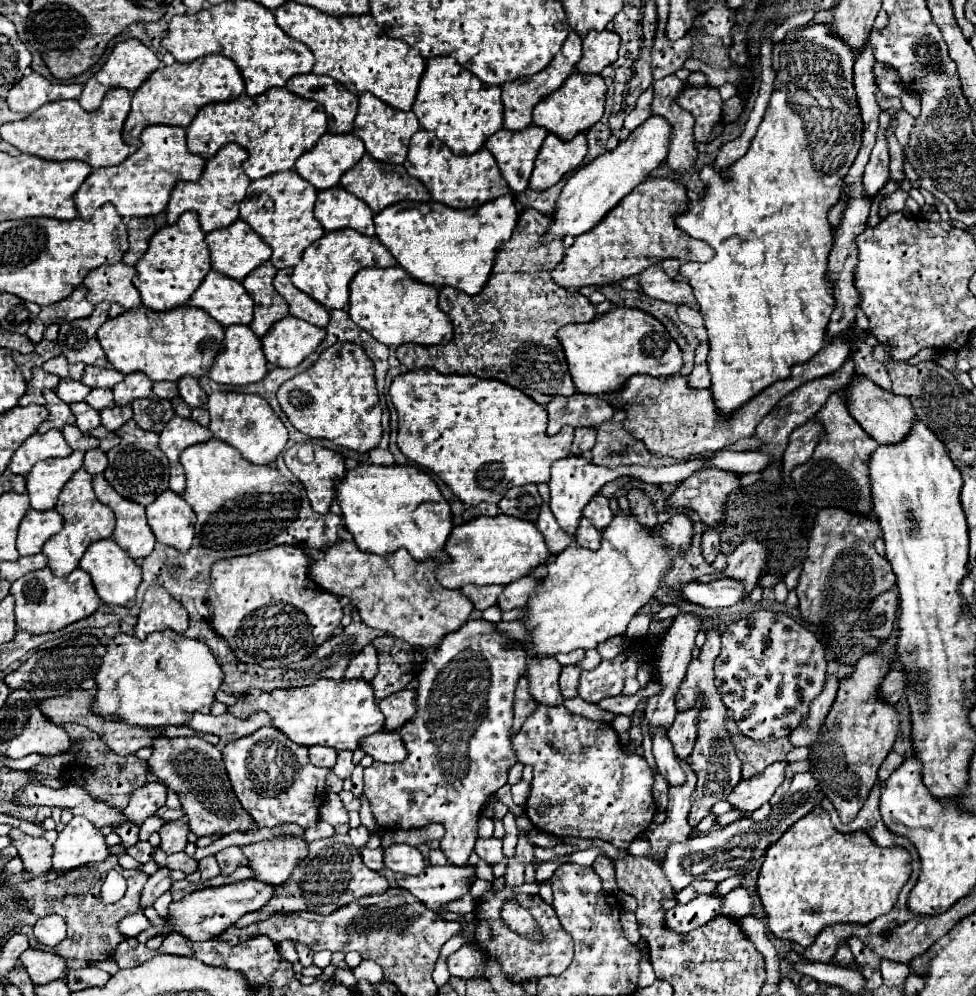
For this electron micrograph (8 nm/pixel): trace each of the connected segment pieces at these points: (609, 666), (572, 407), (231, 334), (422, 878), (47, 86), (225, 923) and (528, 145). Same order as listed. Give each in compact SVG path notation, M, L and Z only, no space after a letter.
M637 650L623 652L617 660L603 660L595 670L581 672L579 678L579 696L585 702L599 704L607 696L617 696L623 690L623 682L629 676L637 676L641 658Z
M579 392L569 398L557 396L551 400L551 404L547 404L547 436L557 434L567 424L573 428L595 428L611 420L613 412L615 410L601 396L589 396Z
M229 326L223 338L223 350L215 356L215 362L207 376L219 384L245 386L263 380L267 374L267 360L261 348L261 340L249 326Z
M427 864L427 868L417 876L407 874L395 874L397 886L411 892L421 904L425 904L433 912L441 912L441 906L445 906L451 900L457 900L463 896L463 892L469 892L469 876L475 874L475 868L455 868L451 864L445 866L433 866Z
M33 72L23 76L7 94L7 104L13 112L31 114L47 102L63 100L63 98L79 98L81 94L79 84L53 84L41 74Z
M249 878L249 880L241 880L237 884L227 884L221 888L207 888L207 890L191 892L181 900L171 902L167 922L171 924L173 932L187 936L189 940L211 940L219 936L221 932L225 932L229 926L233 926L235 920L239 920L247 912L261 910L271 900L273 890L275 888L271 888L269 884L259 884L257 880Z
M529 126L519 132L499 130L491 136L485 146L493 154L503 178L507 180L509 188L519 194L529 186L529 176L533 172L533 162L541 144L547 136L545 128Z

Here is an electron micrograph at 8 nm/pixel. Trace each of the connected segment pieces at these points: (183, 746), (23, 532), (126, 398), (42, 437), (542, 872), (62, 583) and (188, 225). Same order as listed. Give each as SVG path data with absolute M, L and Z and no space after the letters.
M157 736L153 738L151 748L153 754L149 758L149 768L159 780L163 780L167 788L171 788L179 796L181 808L187 814L189 828L195 836L225 836L235 830L249 832L257 828L255 820L249 816L247 810L243 810L229 784L225 764L221 760L221 752L217 746L197 736L173 740Z
M29 510L25 518L19 524L19 536L17 536L17 550L21 556L39 554L43 544L61 530L63 520L57 510L37 512Z
M131 372L123 378L123 382L113 386L115 404L125 406L131 404L135 398L145 398L151 394L151 386L153 382L147 376L143 376L143 372Z
M49 430L45 434L35 432L29 436L13 454L13 460L9 464L9 470L13 474L25 476L37 462L49 460L49 458L63 458L71 454L73 450L63 440L63 434L59 430Z
M553 858L553 860L549 860L549 862L539 864L539 868L535 870L535 872L537 872L537 882L547 882L557 868L559 868L559 858Z
M49 568L35 570L31 574L21 576L13 586L11 594L15 596L15 620L19 630L27 630L31 634L43 634L43 632L57 632L77 620L89 618L101 604L91 576L83 572L81 568L73 570L69 576L57 578Z
M185 212L173 226L165 226L157 230L155 236L151 238L147 254L143 256L143 260L139 260L135 268L137 268L137 276L133 284L141 294L143 306L163 312L187 304L191 294L199 288L199 284L211 270L205 232L201 230L197 214Z

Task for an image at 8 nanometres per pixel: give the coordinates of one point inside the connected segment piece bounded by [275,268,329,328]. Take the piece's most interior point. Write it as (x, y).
(301, 306)

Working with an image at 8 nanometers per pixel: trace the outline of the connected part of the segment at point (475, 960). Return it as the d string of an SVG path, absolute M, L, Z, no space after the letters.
M463 944L457 952L449 954L447 968L451 976L463 978L463 980L481 978L485 974L483 956L479 956L479 950L475 946L467 946L467 944Z

